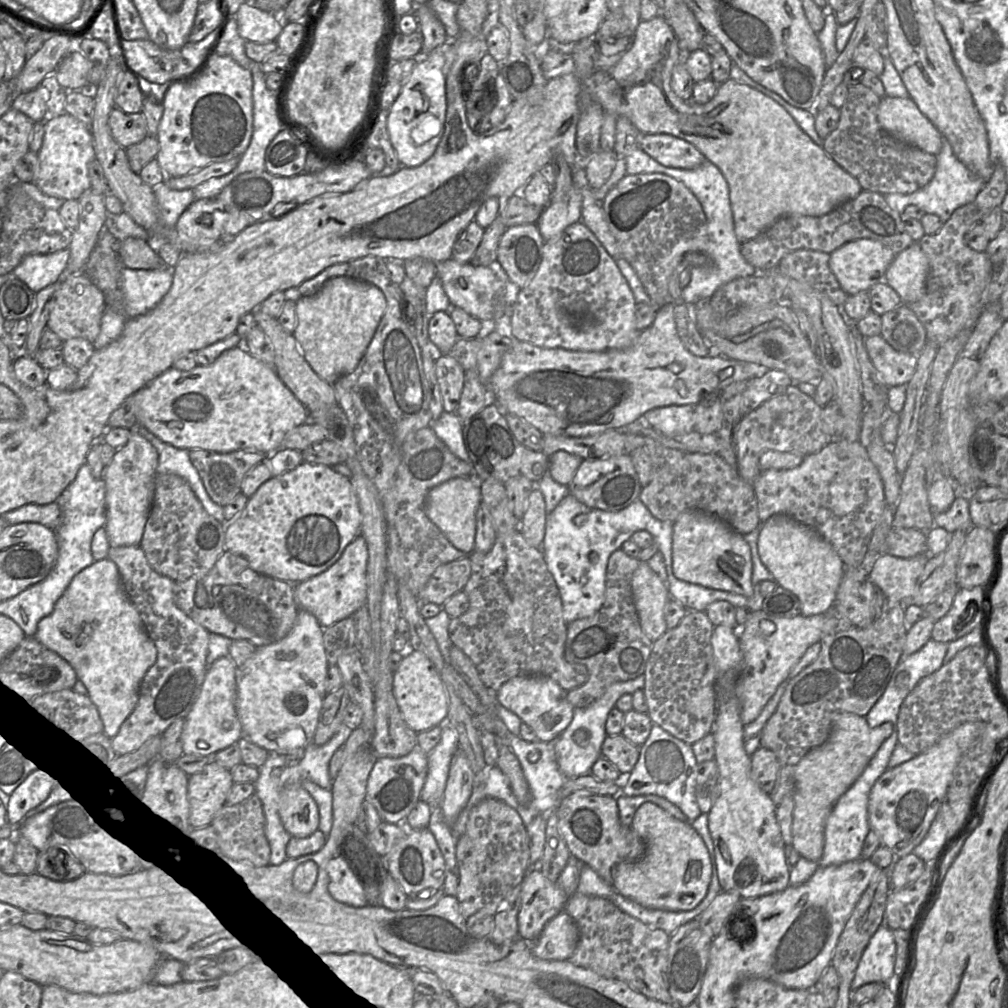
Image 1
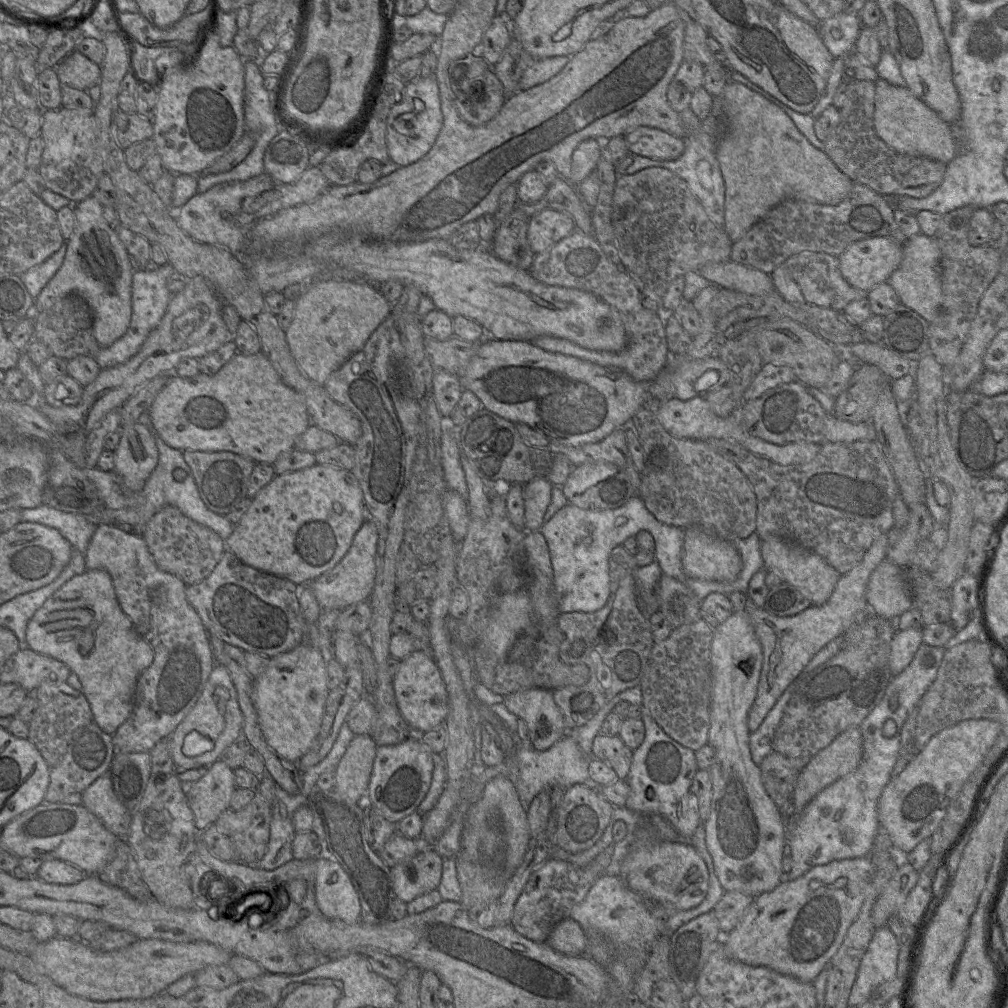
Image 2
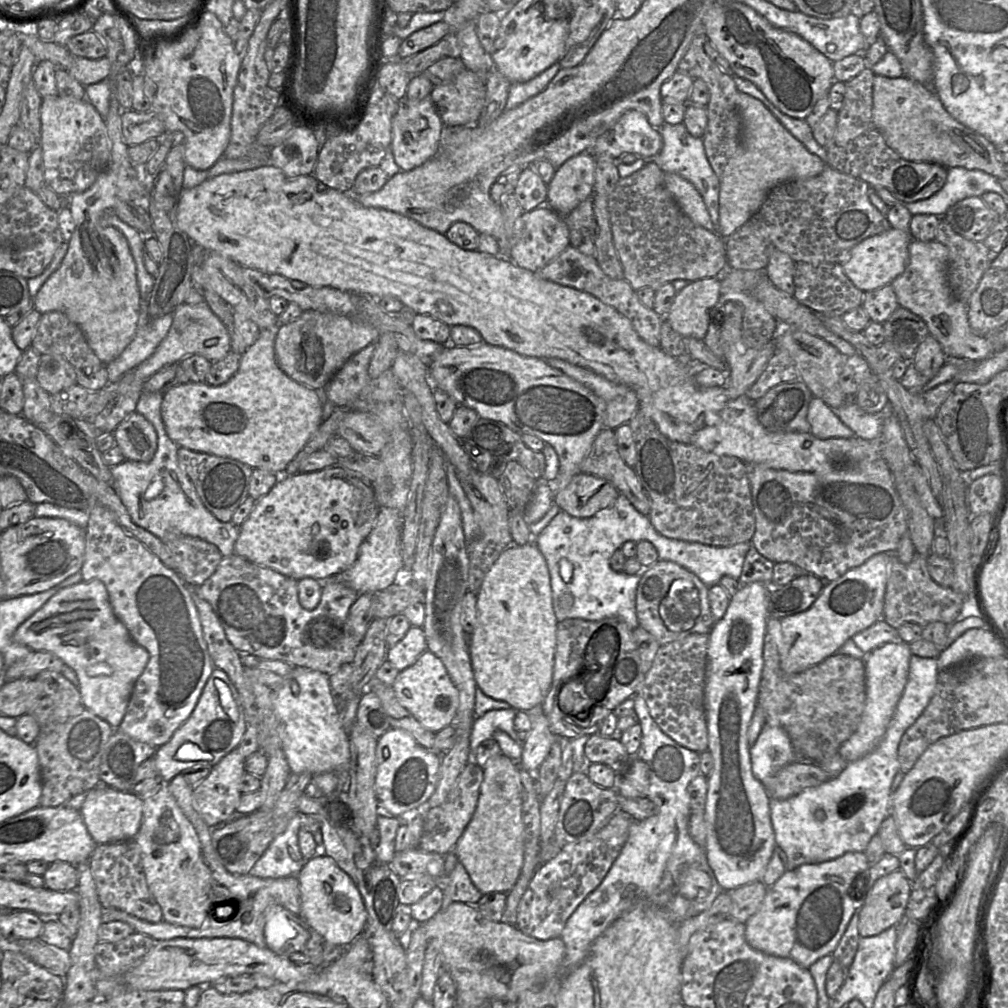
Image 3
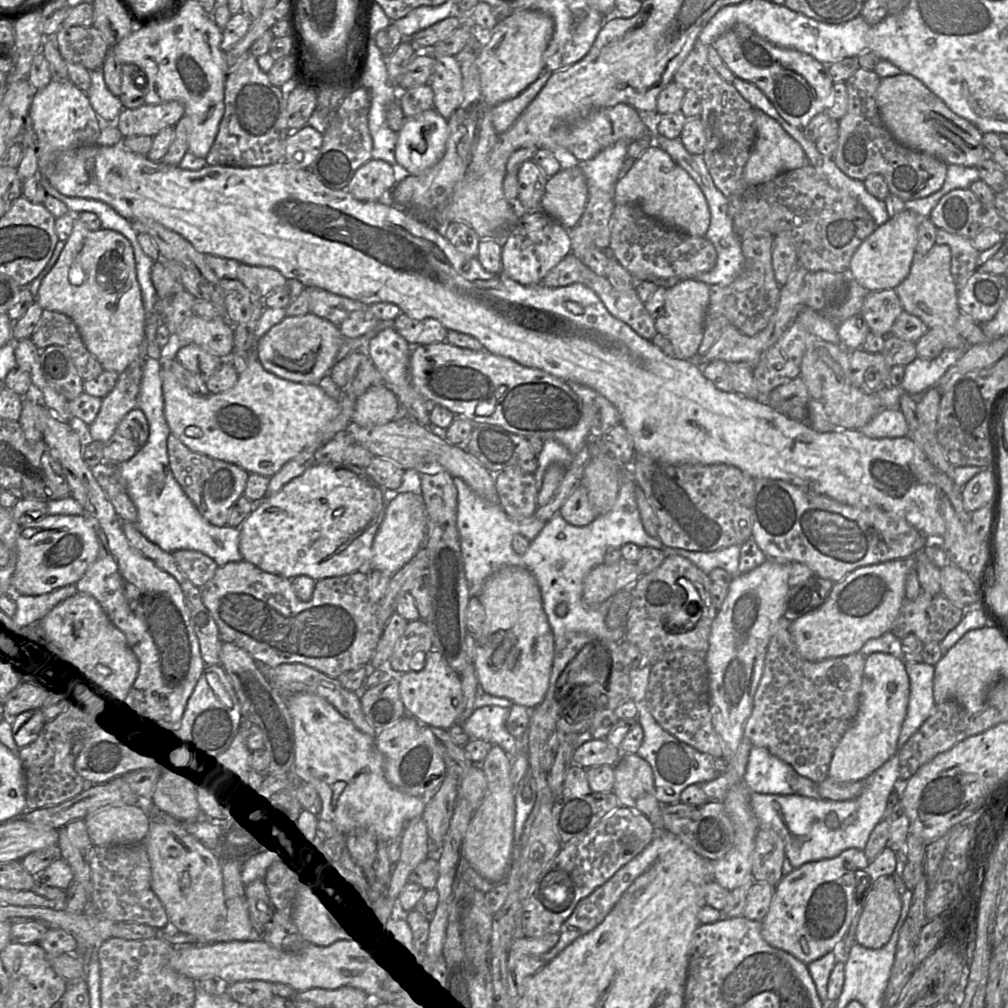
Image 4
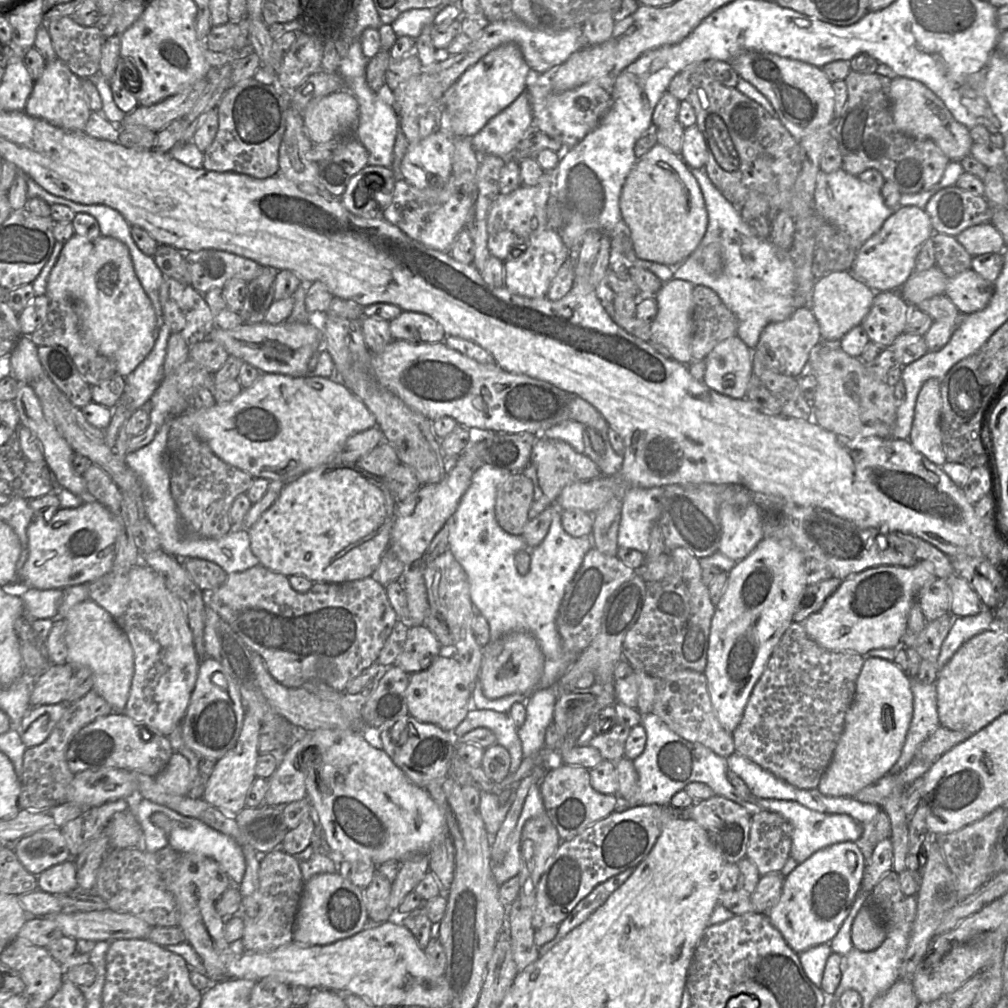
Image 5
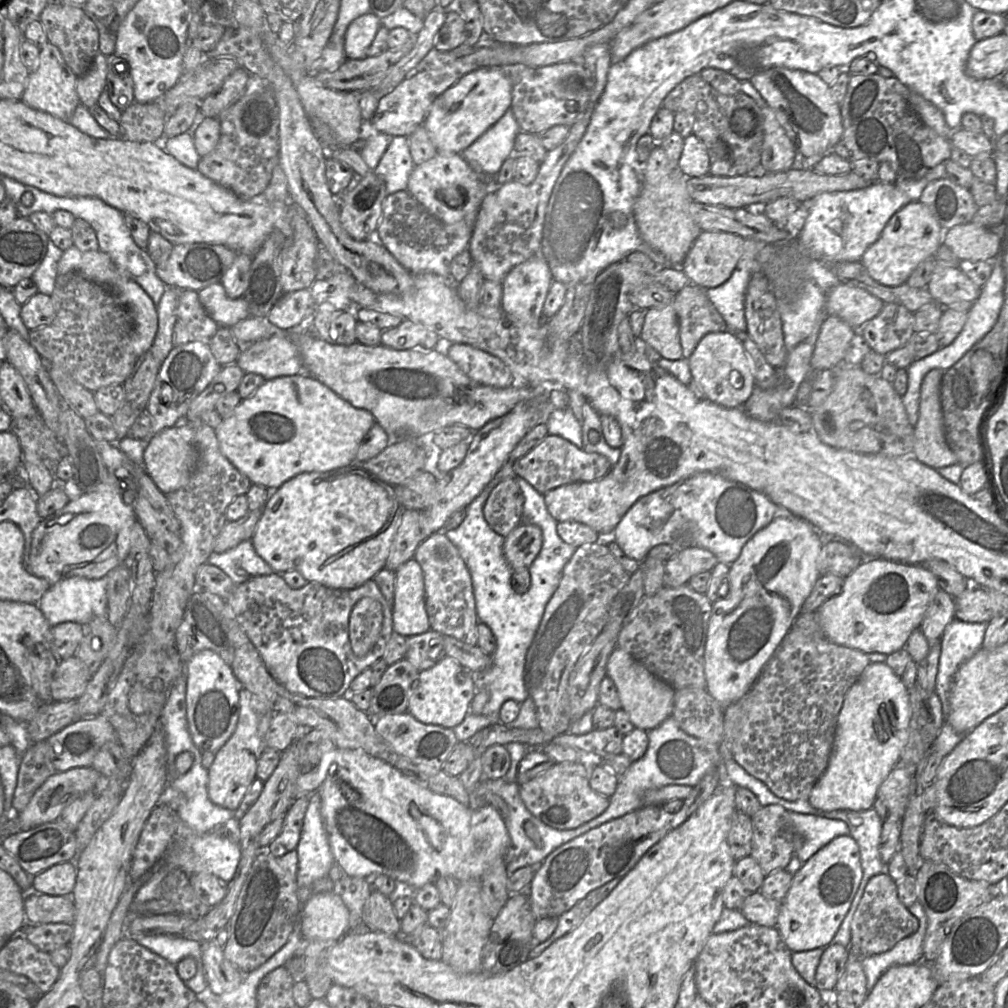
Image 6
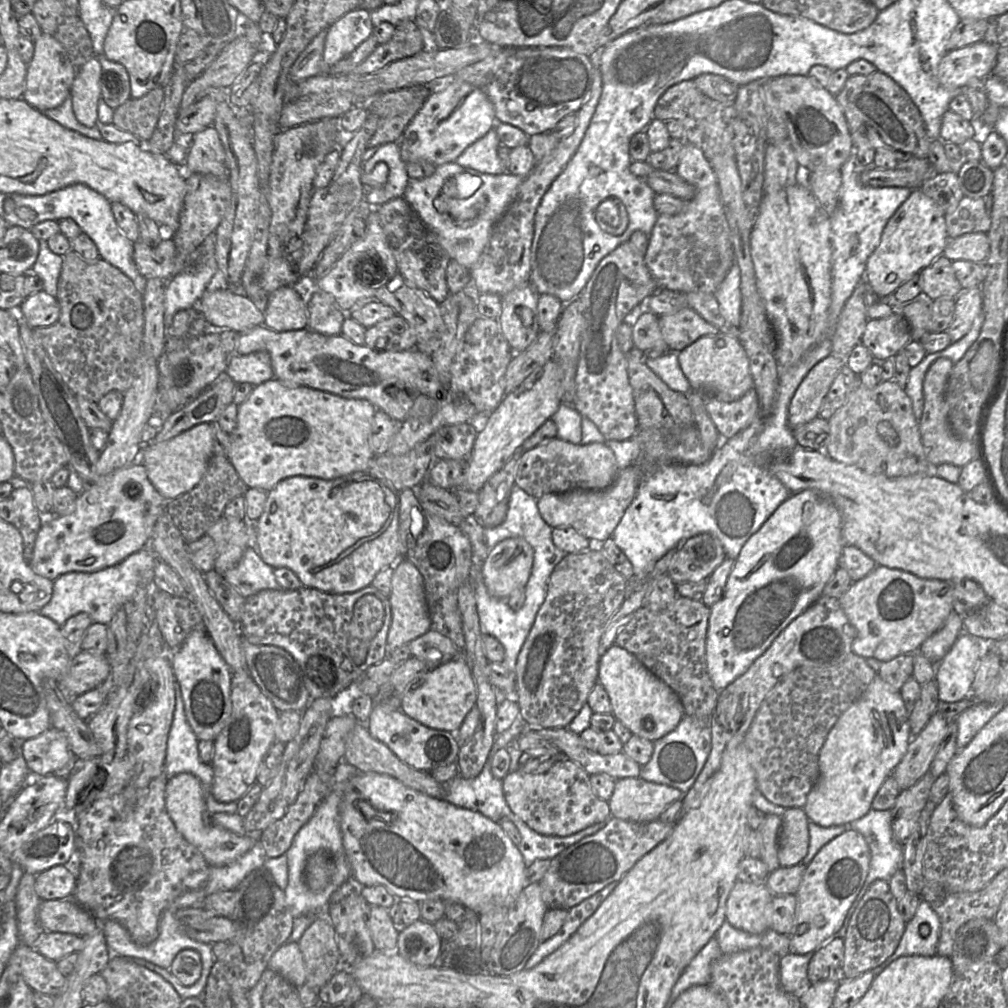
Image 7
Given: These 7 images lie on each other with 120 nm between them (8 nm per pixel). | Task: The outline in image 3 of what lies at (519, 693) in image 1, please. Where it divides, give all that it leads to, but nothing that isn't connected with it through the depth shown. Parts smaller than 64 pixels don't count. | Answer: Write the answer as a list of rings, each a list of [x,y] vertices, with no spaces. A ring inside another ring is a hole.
[[[541,705],[525,712],[531,721],[531,729],[522,744],[519,767],[526,771],[533,771],[539,768],[558,737],[550,731],[548,720]]]

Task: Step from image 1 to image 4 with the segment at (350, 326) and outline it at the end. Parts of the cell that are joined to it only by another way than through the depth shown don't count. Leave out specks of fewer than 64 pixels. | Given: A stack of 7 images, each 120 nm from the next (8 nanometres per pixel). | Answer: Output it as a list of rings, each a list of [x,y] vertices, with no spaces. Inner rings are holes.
[[[310,312],[302,316],[286,316],[257,341],[256,352],[268,372],[292,382],[318,385],[336,364],[344,341],[334,324]]]

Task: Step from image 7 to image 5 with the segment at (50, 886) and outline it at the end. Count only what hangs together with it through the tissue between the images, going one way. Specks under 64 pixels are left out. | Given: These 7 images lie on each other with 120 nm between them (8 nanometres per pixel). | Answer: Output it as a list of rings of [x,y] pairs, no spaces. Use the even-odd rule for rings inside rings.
[[[73,859],[54,865],[37,876],[38,890],[49,894],[61,894],[77,887]]]

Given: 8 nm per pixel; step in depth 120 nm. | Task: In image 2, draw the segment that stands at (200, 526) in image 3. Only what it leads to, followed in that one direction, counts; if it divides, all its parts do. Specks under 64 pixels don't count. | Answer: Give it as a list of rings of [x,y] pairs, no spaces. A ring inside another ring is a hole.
[[[149,411],[143,412],[138,421],[144,425],[155,439],[158,448],[158,463],[147,479],[144,487],[137,492],[128,491],[121,483],[119,477],[113,471],[104,471],[99,467],[83,466],[83,471],[88,479],[95,485],[102,508],[96,515],[84,515],[94,524],[110,524],[121,526],[124,529],[140,531],[148,523],[150,518],[165,506],[174,506],[178,508],[185,516],[193,521],[204,525],[216,532],[224,541],[232,534],[234,525],[226,516],[212,512],[203,502],[190,467],[183,458],[183,453],[179,449],[174,449],[167,445],[157,433]],[[181,468],[186,472],[186,477],[182,481],[175,481],[173,472]]]

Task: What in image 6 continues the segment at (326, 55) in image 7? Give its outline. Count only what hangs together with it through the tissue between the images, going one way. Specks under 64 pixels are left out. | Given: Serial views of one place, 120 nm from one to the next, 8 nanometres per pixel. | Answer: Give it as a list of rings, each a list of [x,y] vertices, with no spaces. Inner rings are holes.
[[[372,12],[354,19],[345,34],[344,50],[347,59],[363,59],[367,57],[367,50],[373,42],[380,19]]]

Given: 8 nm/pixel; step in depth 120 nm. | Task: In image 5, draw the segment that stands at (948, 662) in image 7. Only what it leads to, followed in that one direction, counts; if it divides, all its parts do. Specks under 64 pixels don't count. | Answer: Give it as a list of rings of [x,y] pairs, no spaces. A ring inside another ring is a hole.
[[[983,605],[981,612],[976,615],[954,618],[936,662],[938,671],[947,664],[965,642],[977,634],[992,628],[994,610]]]

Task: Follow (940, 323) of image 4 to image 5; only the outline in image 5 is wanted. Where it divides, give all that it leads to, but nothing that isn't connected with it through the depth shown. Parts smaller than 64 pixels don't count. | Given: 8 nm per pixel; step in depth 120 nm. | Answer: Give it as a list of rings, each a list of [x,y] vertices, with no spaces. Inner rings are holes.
[[[934,265],[928,270],[924,270],[921,272],[915,272],[913,271],[910,277],[907,279],[907,281],[901,286],[899,290],[893,290],[898,291],[898,293],[901,295],[901,297],[910,305],[910,306],[917,306],[922,301],[932,298],[937,295],[944,295],[946,284],[947,284],[948,277],[941,271],[941,269]]]

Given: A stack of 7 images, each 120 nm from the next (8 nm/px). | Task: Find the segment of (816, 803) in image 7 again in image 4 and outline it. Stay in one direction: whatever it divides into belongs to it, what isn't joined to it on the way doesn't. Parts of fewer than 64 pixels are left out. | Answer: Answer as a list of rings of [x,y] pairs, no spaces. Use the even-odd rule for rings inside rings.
[[[874,652],[865,657],[859,709],[854,722],[833,752],[828,777],[844,782],[864,780],[895,754],[902,724],[907,712],[909,695],[909,677],[905,662],[901,658],[882,652]]]

